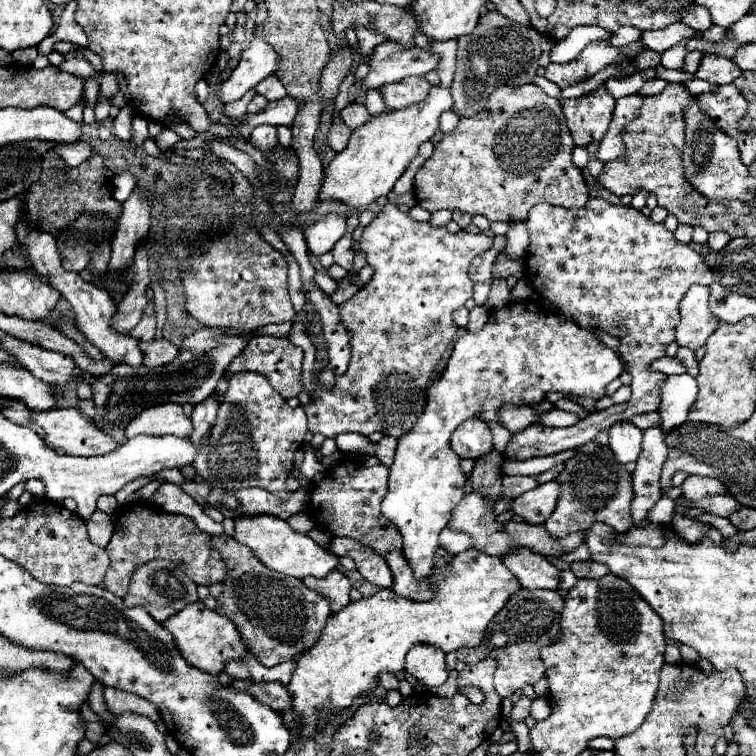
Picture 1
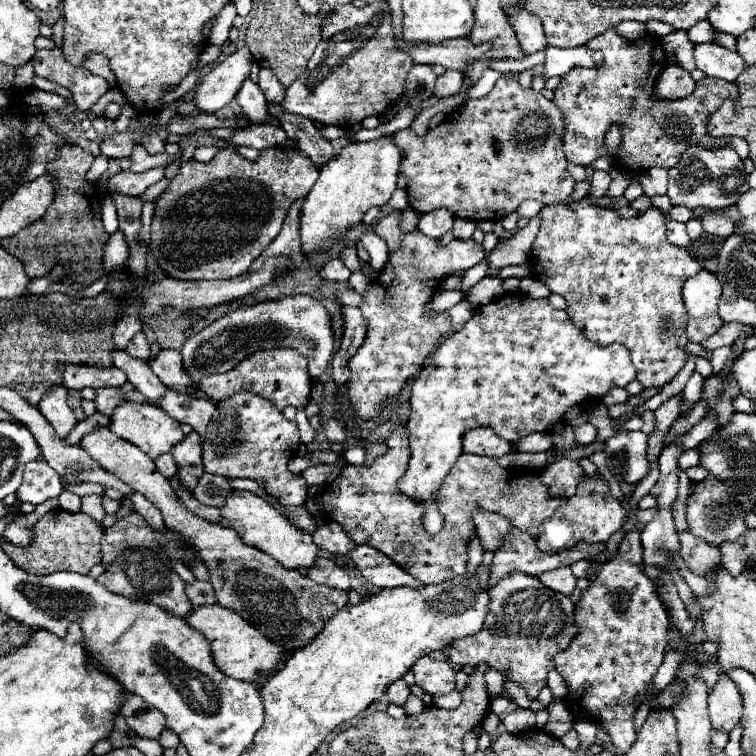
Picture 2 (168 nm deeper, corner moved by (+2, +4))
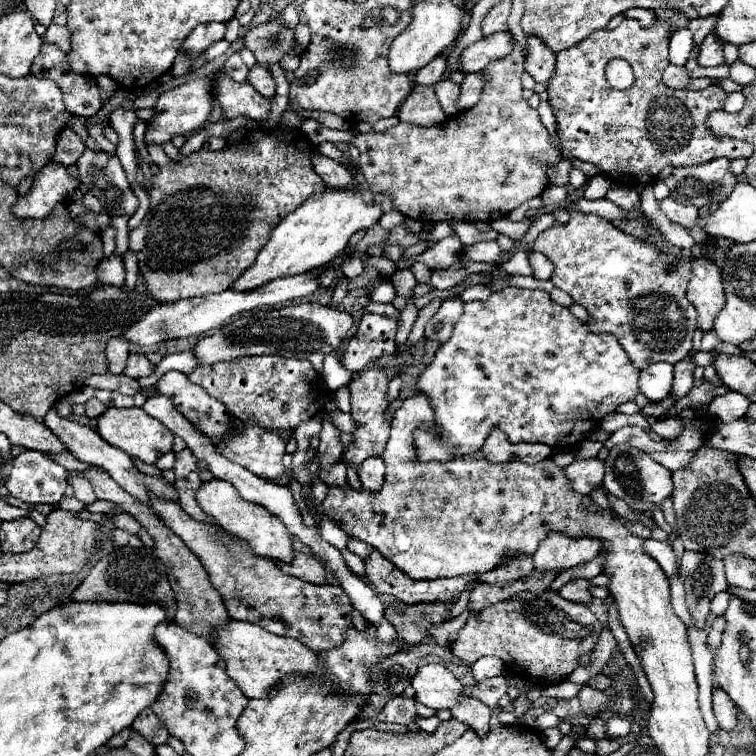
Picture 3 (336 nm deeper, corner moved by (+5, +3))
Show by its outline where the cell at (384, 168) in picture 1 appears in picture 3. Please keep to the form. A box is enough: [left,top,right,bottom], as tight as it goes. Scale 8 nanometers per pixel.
[230,187,382,291]

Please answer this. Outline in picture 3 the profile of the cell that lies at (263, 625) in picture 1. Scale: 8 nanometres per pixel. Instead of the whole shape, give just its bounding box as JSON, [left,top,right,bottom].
[152,497,352,651]

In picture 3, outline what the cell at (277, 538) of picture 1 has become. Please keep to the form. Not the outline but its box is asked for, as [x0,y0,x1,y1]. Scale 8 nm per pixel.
[196,479,294,563]

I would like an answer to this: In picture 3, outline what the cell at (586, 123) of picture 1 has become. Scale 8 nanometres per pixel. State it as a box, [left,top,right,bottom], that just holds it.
[548,19,754,185]

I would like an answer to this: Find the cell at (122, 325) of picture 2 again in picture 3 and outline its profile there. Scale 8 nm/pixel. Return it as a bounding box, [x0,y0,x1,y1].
[106,337,130,373]

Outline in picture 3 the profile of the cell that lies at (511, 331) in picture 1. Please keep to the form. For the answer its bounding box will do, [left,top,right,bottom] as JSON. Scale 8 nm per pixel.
[414,287,640,463]

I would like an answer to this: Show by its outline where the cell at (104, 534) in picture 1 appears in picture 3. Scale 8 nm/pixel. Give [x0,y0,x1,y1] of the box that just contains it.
[68,471,96,503]

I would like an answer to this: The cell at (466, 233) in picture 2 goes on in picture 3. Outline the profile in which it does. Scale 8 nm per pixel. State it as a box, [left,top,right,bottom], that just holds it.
[397,235,462,269]

